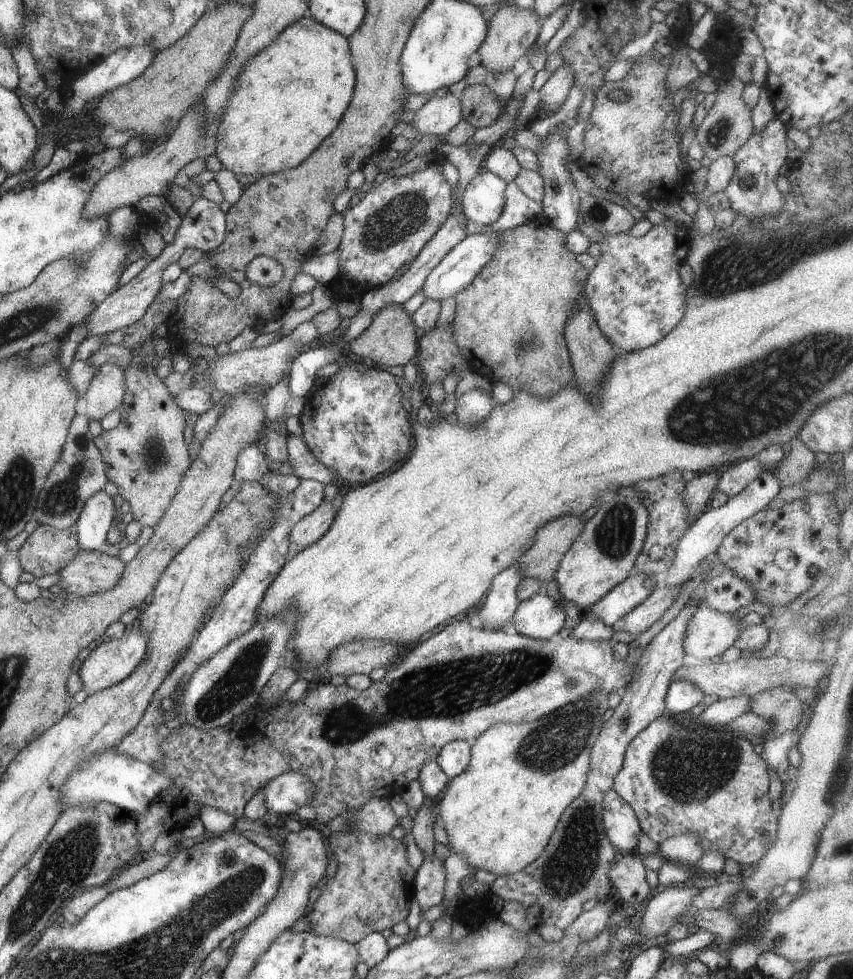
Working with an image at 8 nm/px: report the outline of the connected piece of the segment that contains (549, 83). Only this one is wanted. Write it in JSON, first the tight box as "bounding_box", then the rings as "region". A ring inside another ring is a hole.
{"bounding_box":[537,64,573,115],"region":[[[561,64],[550,76],[539,90],[537,109],[543,109],[550,115],[555,112],[566,100],[565,96],[573,85],[573,70],[567,64]]]}

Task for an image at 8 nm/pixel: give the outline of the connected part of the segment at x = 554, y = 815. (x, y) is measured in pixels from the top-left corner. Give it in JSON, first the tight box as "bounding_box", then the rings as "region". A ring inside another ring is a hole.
{"bounding_box":[434,692,606,876],"region":[[[593,692],[593,694],[589,694],[589,696],[585,696],[585,698],[577,700],[577,702],[560,706],[559,710],[546,714],[546,716],[541,716],[539,720],[533,720],[533,722],[528,722],[527,724],[505,724],[498,722],[487,728],[481,736],[478,736],[471,742],[471,755],[467,766],[459,774],[448,778],[445,789],[434,802],[435,817],[439,816],[443,829],[448,836],[447,848],[451,848],[455,852],[466,856],[469,866],[475,869],[485,869],[490,873],[495,873],[496,876],[517,872],[524,866],[527,866],[532,860],[535,860],[538,854],[541,854],[541,851],[545,848],[551,834],[553,834],[557,821],[561,818],[561,813],[574,798],[577,798],[583,784],[585,784],[585,774],[587,774],[587,768],[589,768],[591,746],[593,746],[599,729],[602,727],[603,720],[606,718],[605,714],[599,714],[597,708],[606,699],[606,696],[603,692]]]}

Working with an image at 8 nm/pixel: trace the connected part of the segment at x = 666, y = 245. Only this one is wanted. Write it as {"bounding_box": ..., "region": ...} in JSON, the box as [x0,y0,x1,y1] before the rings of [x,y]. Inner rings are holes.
{"bounding_box":[584,216,689,351],"region":[[[668,216],[641,238],[629,234],[602,235],[600,257],[584,282],[587,306],[599,331],[615,350],[637,351],[652,346],[681,320],[685,296],[677,270],[689,251],[688,229]]]}

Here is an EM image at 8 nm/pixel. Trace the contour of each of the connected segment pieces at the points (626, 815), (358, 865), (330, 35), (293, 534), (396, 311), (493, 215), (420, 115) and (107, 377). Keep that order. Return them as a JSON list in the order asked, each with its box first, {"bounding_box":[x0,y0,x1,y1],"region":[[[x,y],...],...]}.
[{"bounding_box":[602,788,641,853],"region":[[[611,788],[602,798],[602,827],[611,845],[621,853],[634,853],[641,834],[631,807]]]},{"bounding_box":[307,831,414,944],"region":[[[363,831],[332,834],[323,832],[329,855],[335,856],[337,864],[333,878],[327,882],[307,915],[312,926],[309,932],[355,944],[366,934],[391,928],[393,924],[405,921],[411,899],[414,898],[412,895],[414,871],[407,863],[406,842],[404,843],[403,839],[393,839],[388,834],[374,835]]]},{"bounding_box":[214,15,354,174],"region":[[[305,15],[256,52],[237,74],[235,88],[217,122],[214,155],[233,174],[275,174],[297,166],[337,126],[354,89],[354,64],[347,38]]]},{"bounding_box":[289,499,339,551],"region":[[[338,499],[323,501],[313,512],[297,518],[289,532],[289,543],[295,544],[300,551],[321,538],[321,535],[329,530],[329,526],[339,510],[339,505]]]},{"bounding_box":[349,304,419,368],"region":[[[390,304],[379,310],[366,330],[349,342],[350,353],[359,358],[369,358],[372,363],[386,368],[390,366],[403,367],[415,359],[418,348],[419,332],[412,325],[410,316],[402,309],[401,305]]]},{"bounding_box":[460,170,507,226],"region":[[[480,170],[465,187],[460,205],[469,222],[487,226],[501,214],[507,183],[489,171]]]},{"bounding_box":[411,91,462,136],"region":[[[448,91],[441,96],[429,97],[416,112],[411,124],[419,130],[421,136],[443,134],[462,119],[460,99]]]},{"bounding_box":[80,362,125,422],"region":[[[105,362],[97,368],[80,401],[80,411],[85,418],[99,422],[106,414],[120,407],[125,390],[123,368]]]}]

